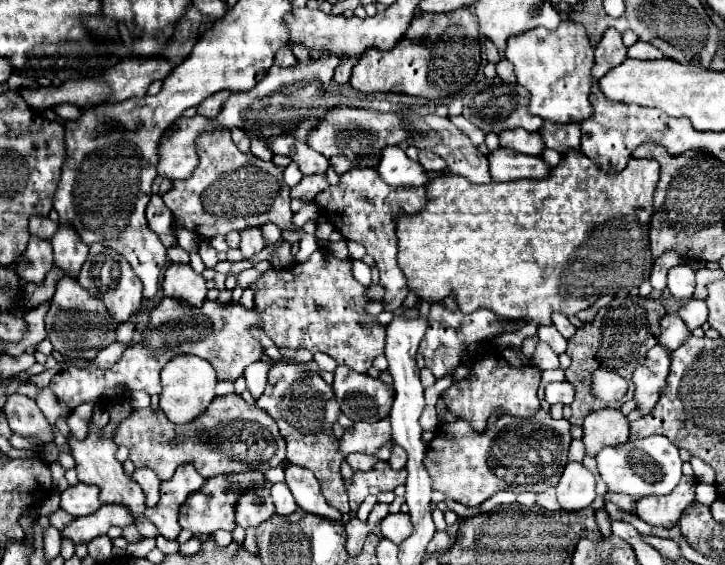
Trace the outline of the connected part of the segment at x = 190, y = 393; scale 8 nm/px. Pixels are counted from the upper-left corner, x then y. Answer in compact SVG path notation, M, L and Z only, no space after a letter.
M181 355L163 367L161 383L163 383L163 391L159 395L161 397L161 411L167 415L167 419L171 423L183 425L183 423L195 421L201 413L207 411L211 399L215 397L217 377L215 377L215 369L205 359L199 359L193 355Z

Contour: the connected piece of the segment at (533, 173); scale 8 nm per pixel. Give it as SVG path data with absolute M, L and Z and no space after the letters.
M497 149L489 155L489 167L493 181L517 181L517 179L545 179L551 167L541 159L513 149Z

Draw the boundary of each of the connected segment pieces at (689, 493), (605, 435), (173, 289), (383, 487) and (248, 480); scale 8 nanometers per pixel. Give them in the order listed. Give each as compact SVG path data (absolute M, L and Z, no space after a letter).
M683 477L677 489L665 497L643 497L637 501L637 515L653 527L675 527L689 505L695 503L695 481Z
M619 409L593 411L583 421L583 443L589 457L607 445L623 445L629 439L629 421Z
M171 263L167 267L161 289L163 297L179 299L193 307L201 307L207 295L205 279L197 275L189 265L177 265L177 263Z
M377 461L373 469L365 473L355 471L353 477L345 481L351 511L355 513L369 493L377 495L381 491L393 491L397 485L405 485L405 481L407 481L407 471L405 469L395 471L385 461Z
M249 471L249 473L229 473L229 475L217 475L205 481L201 491L193 493L189 501L181 507L181 527L191 529L195 535L213 535L215 531L233 531L235 529L235 505L239 501L239 495L243 495L249 489L259 487L271 487L261 471Z

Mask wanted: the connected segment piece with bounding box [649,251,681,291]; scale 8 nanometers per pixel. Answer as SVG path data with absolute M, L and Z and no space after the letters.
M673 251L663 253L663 255L655 261L655 265L653 265L653 269L651 269L651 277L649 277L653 289L663 291L663 289L667 287L667 273L669 273L669 269L675 267L679 261L681 261L681 257L679 257L677 253L673 253Z

